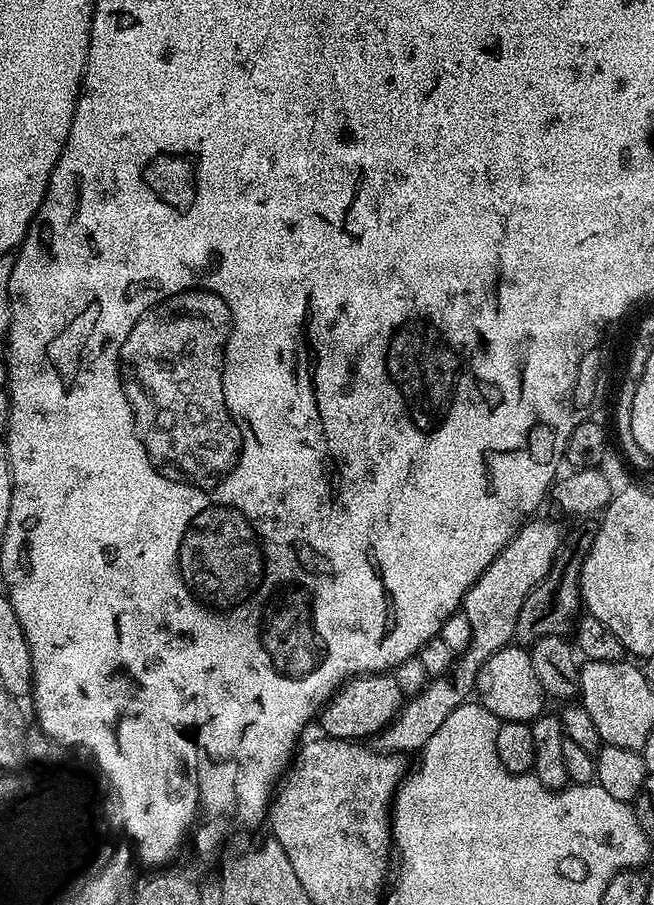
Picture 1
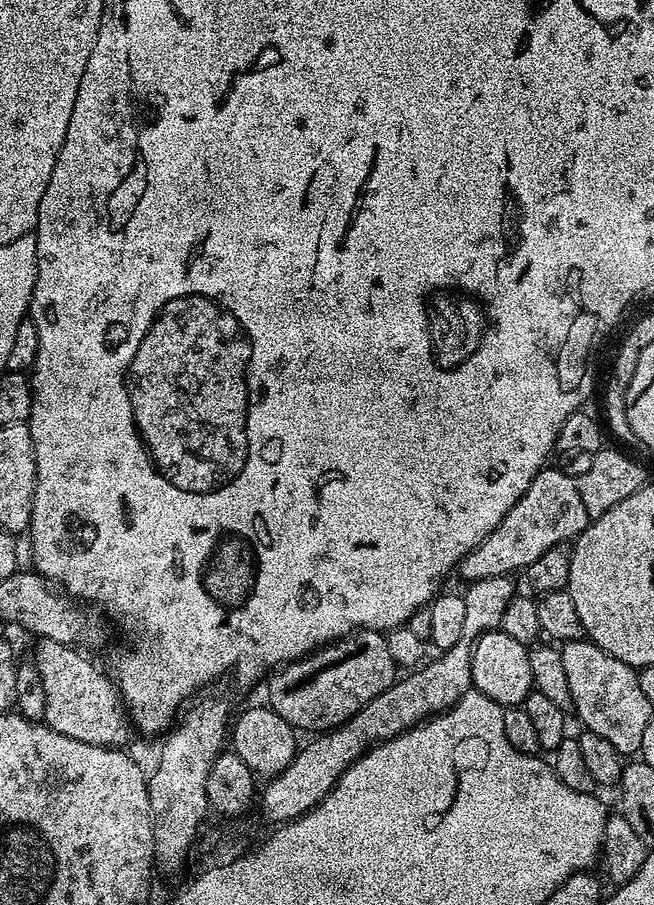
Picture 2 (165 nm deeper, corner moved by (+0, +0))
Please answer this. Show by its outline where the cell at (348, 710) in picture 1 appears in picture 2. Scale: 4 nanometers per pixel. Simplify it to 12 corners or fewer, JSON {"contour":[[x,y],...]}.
{"contour":[[362,628],[267,677],[293,729],[345,724],[397,679]]}

